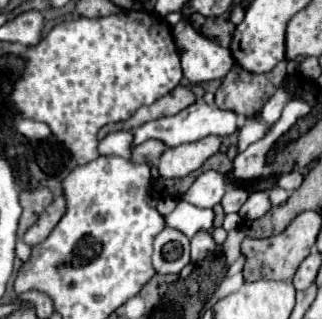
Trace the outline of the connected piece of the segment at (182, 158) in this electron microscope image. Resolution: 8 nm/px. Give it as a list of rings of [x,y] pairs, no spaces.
[[[209,135],[205,139],[185,143],[181,147],[165,149],[159,159],[159,175],[165,179],[185,177],[191,171],[199,169],[211,155],[215,155],[221,147],[221,139],[217,135]]]

